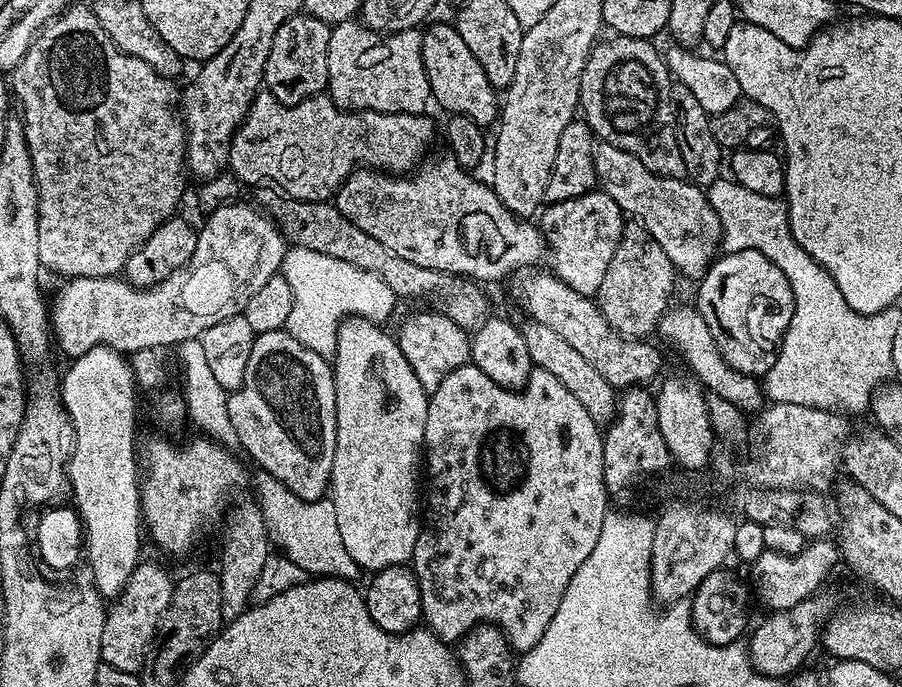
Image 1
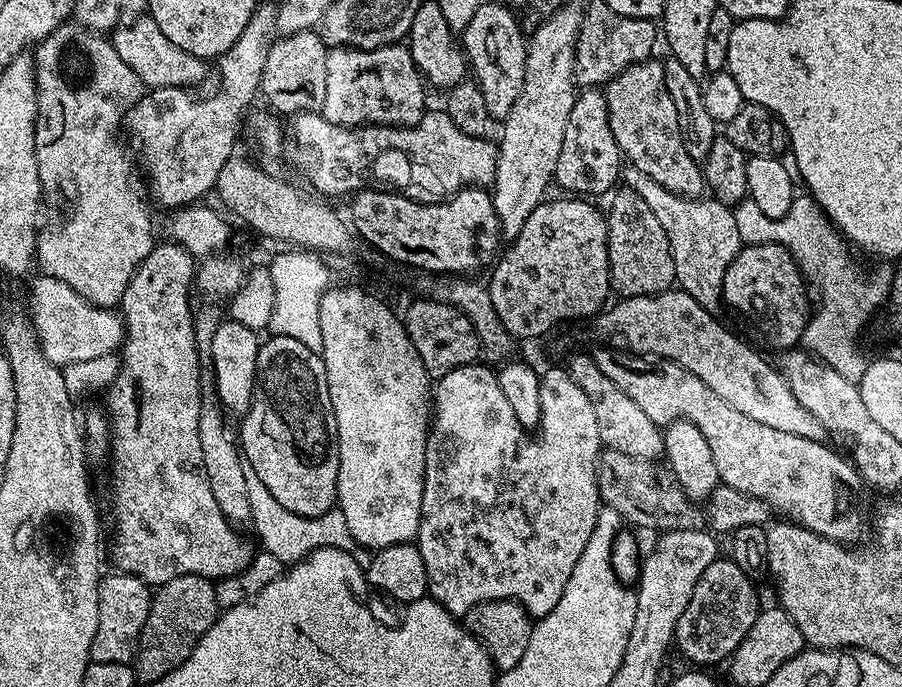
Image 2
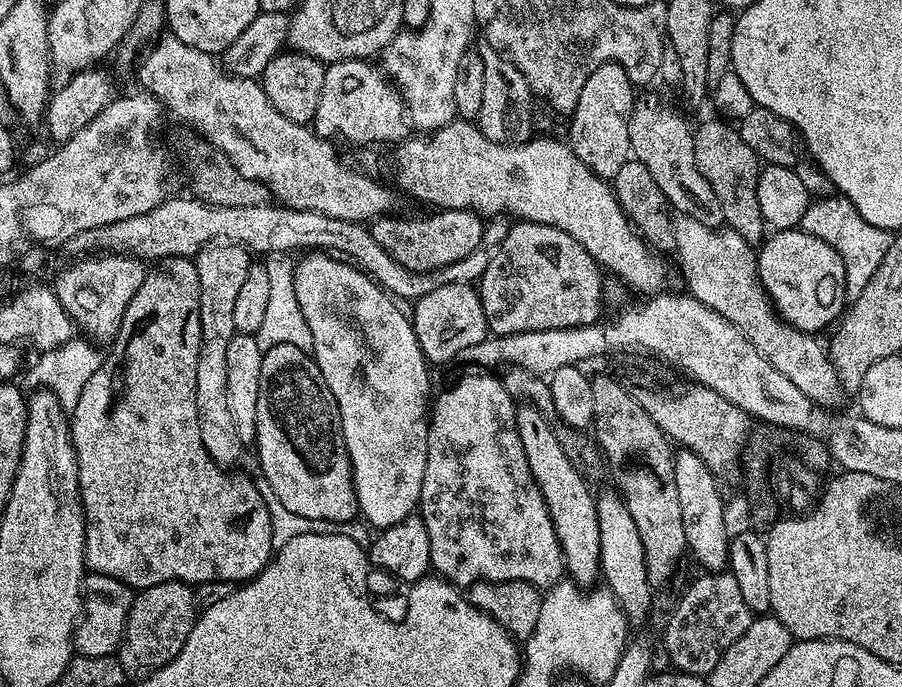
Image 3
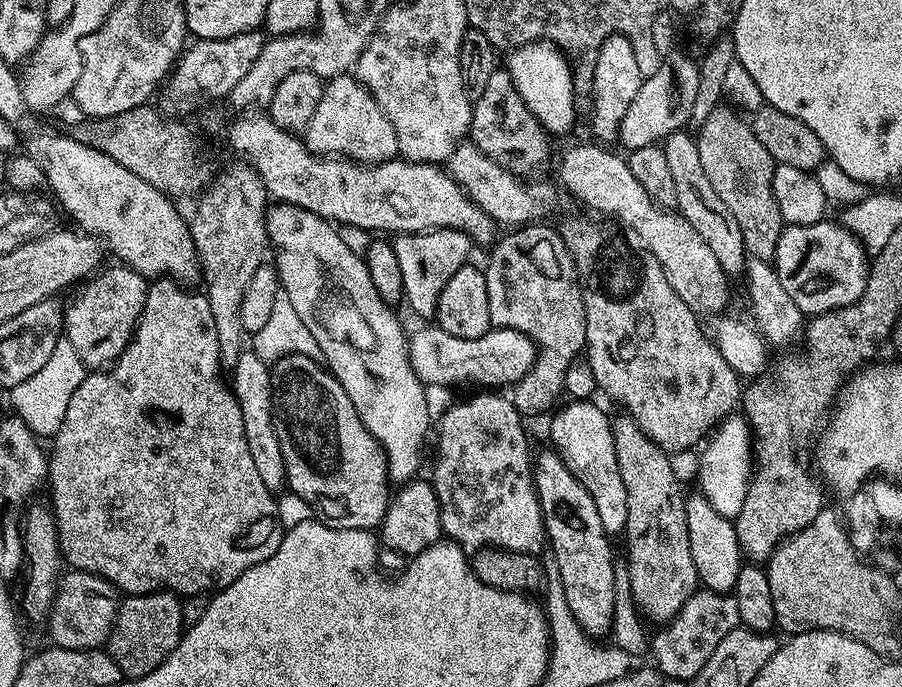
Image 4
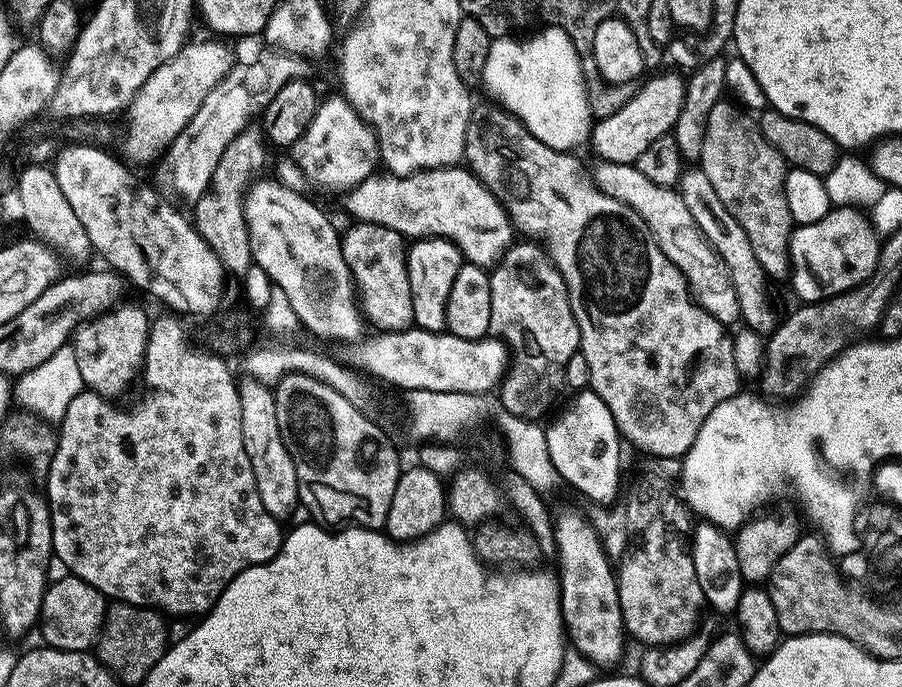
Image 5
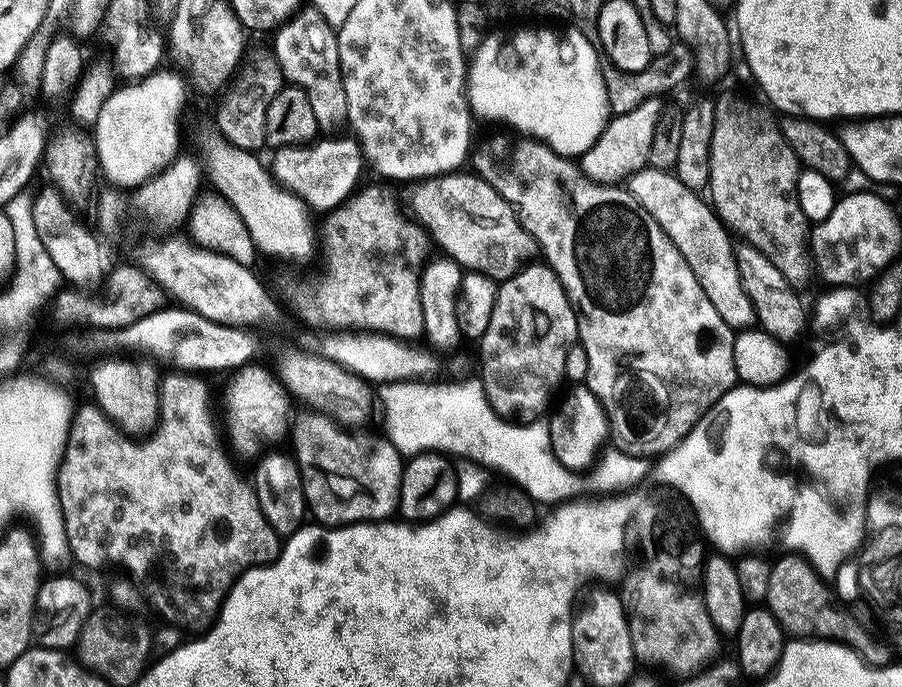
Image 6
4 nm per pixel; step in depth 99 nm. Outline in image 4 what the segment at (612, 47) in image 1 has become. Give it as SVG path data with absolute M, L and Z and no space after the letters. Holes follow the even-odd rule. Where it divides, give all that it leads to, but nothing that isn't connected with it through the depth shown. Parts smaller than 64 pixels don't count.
M684 130L675 132L662 142L667 165L670 166L671 177L674 178L679 215L684 216L686 222L690 222L690 226L694 226L694 230L698 230L702 242L706 242L706 246L710 246L710 251L714 253L714 258L718 258L718 266L722 266L724 273L732 278L735 278L736 275L736 277L739 277L746 268L746 253L742 242L742 230L738 230L738 222L734 222L734 218L726 210L726 202L722 202L722 198L718 198L718 193L714 191L714 186L710 186L710 178L706 178L706 170L702 166L702 158L698 158L696 136L692 134L687 136L686 133L687 131Z

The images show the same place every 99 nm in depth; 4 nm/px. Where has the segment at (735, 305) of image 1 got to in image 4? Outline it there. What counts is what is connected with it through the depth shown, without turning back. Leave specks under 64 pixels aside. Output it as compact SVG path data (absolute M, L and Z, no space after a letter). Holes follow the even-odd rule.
M825 218L810 226L787 225L784 233L778 238L774 267L778 274L778 282L782 282L786 294L794 298L794 306L804 313L805 317L821 316L839 308L850 306L862 298L862 290L866 290L868 273L870 271L870 256L864 251L860 241L852 233L844 229L843 224Z

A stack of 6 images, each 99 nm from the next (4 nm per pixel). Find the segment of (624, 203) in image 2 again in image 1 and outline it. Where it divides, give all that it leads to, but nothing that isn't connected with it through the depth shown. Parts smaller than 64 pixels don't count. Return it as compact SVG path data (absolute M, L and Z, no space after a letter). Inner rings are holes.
M639 222L625 225L623 236L606 268L605 277L596 295L603 316L617 333L629 339L645 339L659 327L661 317L671 305L670 298L678 281L673 262L658 242Z

